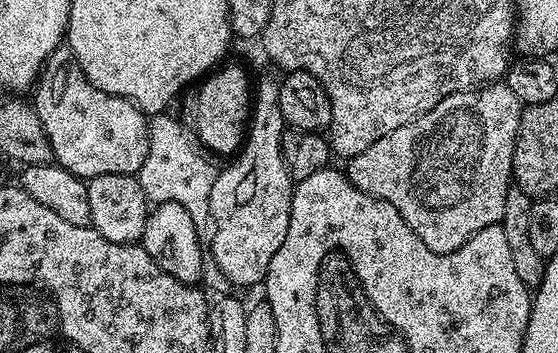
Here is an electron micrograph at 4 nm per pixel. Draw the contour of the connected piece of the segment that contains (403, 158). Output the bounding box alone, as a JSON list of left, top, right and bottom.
[347,82,522,252]

